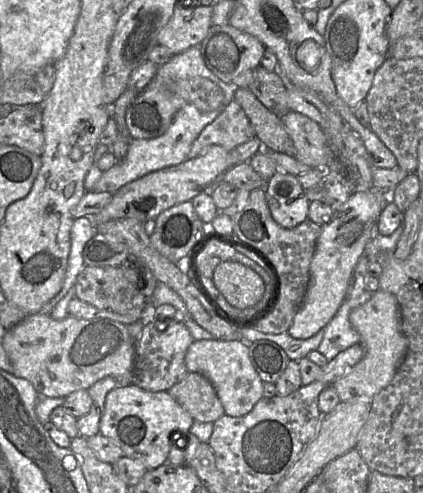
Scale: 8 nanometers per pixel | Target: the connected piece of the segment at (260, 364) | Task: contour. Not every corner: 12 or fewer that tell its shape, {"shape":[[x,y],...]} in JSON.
{"shape":[[270,340],[251,343],[249,356],[263,382],[276,383],[290,362]]}

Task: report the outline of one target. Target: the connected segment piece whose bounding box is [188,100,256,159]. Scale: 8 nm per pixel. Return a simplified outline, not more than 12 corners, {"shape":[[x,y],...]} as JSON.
{"shape":[[232,100],[201,131],[188,159],[212,145],[231,151],[255,136]]}

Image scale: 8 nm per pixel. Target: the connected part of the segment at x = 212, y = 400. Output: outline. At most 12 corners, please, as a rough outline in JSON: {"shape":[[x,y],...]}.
{"shape":[[188,372],[168,393],[199,422],[225,414],[211,381]]}

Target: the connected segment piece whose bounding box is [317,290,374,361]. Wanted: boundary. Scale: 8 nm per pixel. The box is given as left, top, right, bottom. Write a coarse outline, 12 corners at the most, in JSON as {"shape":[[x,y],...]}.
{"shape":[[374,292],[348,296],[325,327],[318,347],[328,361],[360,343],[350,312]]}

